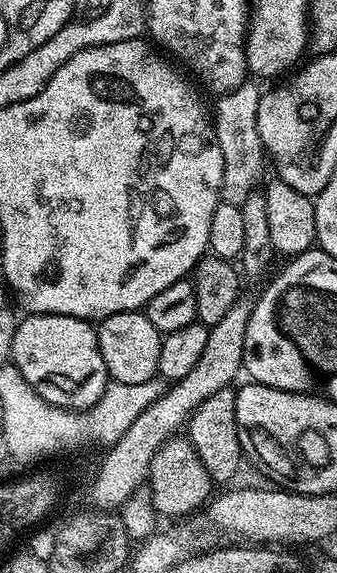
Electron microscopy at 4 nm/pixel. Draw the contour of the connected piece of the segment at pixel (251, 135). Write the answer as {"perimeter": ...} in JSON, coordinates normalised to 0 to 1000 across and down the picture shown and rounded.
{"perimeter":[[[733,141],[662,161],[644,171],[650,176],[629,197],[644,251],[665,272],[665,309],[656,311],[650,346],[668,354],[706,360],[769,328],[763,323],[783,302],[783,288],[789,290],[789,269],[760,218],[774,157],[748,145]]]}

